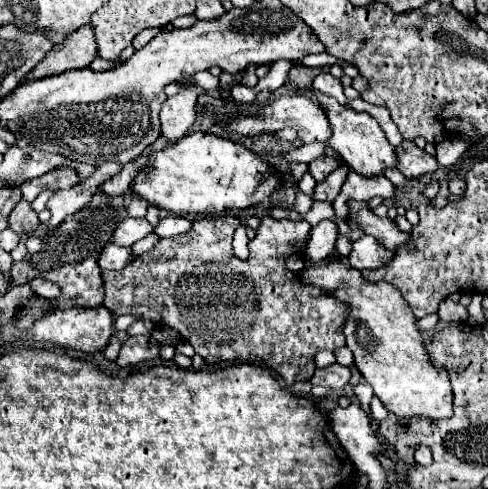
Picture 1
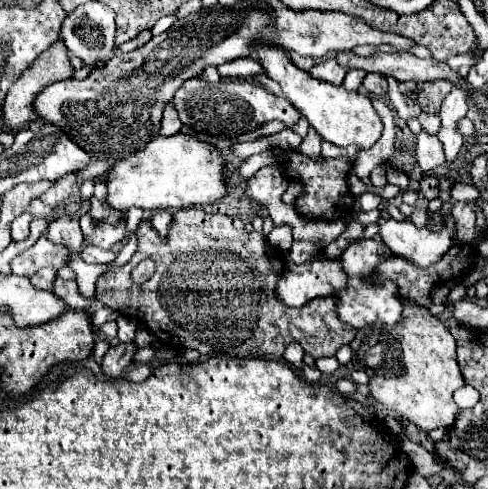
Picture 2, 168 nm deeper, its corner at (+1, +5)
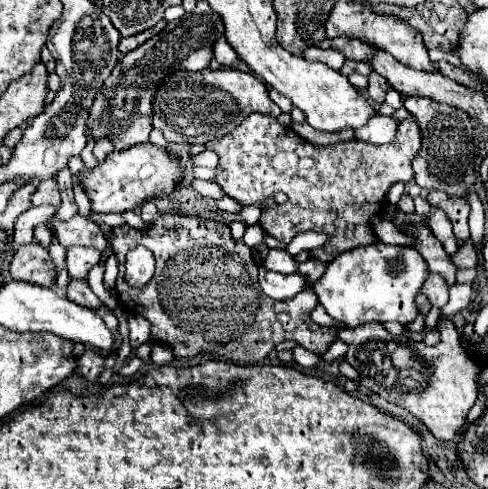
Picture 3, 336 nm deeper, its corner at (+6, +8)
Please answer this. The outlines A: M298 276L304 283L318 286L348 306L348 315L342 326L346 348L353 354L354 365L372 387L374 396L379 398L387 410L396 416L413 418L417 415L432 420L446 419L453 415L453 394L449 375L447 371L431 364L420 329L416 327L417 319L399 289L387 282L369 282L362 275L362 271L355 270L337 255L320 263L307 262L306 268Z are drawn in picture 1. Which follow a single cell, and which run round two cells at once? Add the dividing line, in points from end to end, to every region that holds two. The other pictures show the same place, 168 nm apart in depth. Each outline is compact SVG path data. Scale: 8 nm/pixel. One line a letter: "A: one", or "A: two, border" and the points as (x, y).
A: one

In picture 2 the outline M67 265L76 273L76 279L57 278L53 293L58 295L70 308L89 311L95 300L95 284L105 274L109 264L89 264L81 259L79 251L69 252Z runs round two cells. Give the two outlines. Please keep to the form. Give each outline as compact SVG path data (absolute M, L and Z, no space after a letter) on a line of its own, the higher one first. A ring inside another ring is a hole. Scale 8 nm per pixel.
M79 251L69 252L67 265L76 273L76 281L82 295L93 297L95 284L99 277L105 274L109 264L89 264L81 259Z
M57 278L54 283L53 293L58 295L70 308L75 310L89 311L92 305L96 302L95 296L85 297L80 293L76 280L64 280Z

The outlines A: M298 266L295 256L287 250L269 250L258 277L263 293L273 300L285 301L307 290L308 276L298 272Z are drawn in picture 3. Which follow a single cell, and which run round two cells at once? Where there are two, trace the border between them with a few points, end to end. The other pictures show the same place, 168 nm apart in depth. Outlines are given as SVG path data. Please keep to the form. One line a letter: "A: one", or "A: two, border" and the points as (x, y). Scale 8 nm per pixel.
A: two, border (261, 265), (281, 273), (297, 271)

